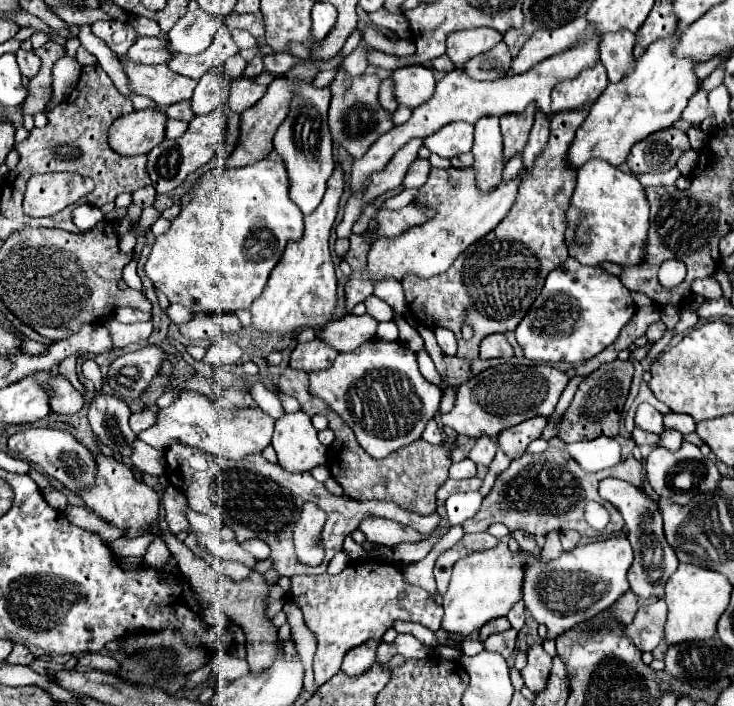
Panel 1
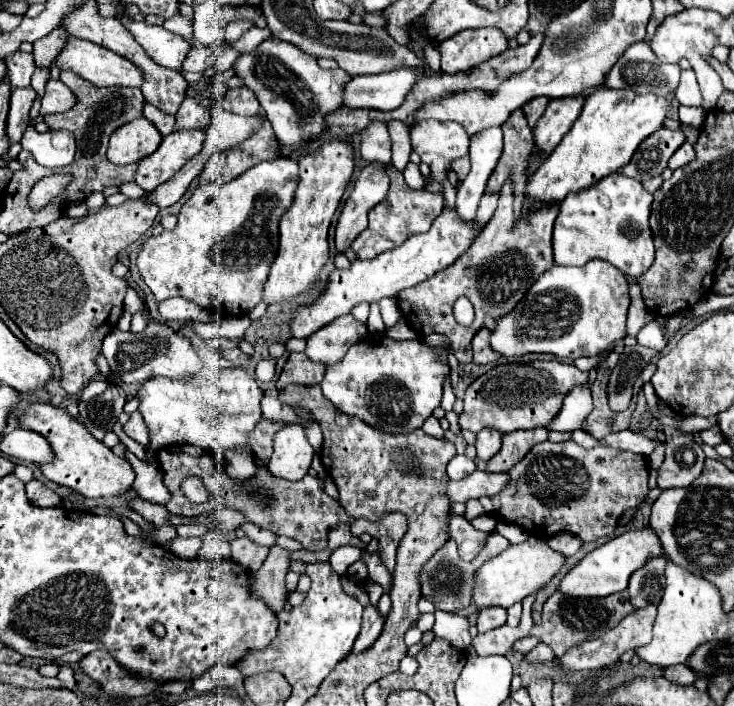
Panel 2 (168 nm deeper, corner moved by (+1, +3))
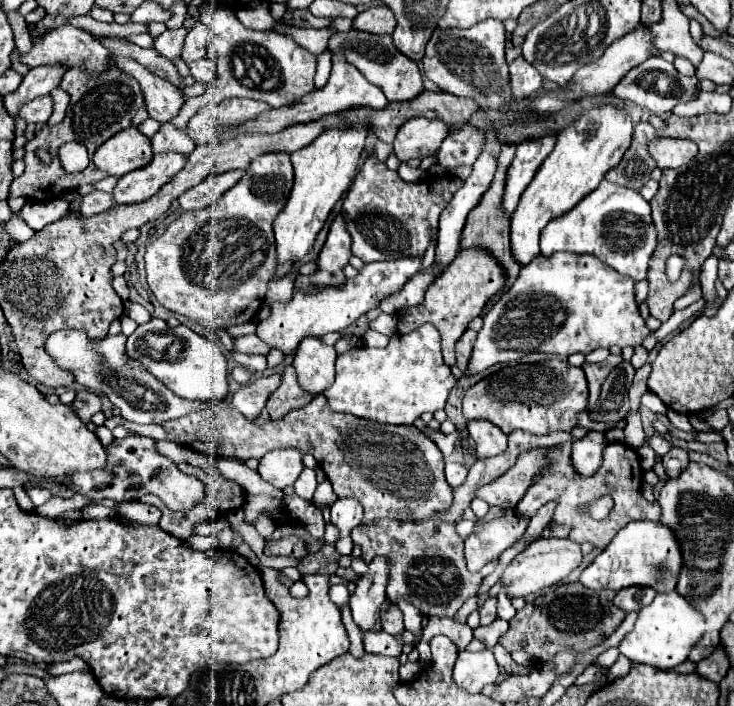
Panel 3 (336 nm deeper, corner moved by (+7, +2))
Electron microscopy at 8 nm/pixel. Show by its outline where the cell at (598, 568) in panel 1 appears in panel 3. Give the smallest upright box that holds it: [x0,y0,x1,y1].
[582,521,682,593]

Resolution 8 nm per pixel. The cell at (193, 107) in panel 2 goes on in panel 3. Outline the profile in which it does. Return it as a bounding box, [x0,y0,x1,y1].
[152,123,194,157]

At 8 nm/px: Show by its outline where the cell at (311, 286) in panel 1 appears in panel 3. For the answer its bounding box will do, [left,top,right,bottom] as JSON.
[274,123,368,263]

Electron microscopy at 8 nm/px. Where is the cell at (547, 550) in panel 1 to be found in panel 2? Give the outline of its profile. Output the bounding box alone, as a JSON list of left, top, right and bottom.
[472,594,535,656]

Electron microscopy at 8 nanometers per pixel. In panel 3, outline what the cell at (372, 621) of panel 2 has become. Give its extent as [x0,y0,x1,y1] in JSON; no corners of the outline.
[350,557,390,631]

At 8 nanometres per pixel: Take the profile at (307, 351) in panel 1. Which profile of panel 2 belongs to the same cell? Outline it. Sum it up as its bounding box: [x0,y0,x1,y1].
[278,352,326,390]

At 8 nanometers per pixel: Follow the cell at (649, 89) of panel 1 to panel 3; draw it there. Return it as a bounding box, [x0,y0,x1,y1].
[510,105,632,265]

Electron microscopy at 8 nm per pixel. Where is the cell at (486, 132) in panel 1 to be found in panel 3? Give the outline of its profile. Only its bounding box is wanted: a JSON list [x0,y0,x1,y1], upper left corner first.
[434,153,496,269]

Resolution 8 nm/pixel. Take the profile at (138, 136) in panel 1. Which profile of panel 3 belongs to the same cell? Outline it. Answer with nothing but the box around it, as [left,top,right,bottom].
[94,127,152,177]

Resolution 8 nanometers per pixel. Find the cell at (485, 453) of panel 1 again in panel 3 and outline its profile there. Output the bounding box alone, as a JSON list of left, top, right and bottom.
[468,421,508,459]

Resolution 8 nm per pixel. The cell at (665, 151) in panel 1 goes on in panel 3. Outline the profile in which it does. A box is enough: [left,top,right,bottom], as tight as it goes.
[606,123,658,191]

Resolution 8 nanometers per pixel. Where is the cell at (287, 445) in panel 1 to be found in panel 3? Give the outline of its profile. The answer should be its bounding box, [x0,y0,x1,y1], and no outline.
[258,449,304,489]

